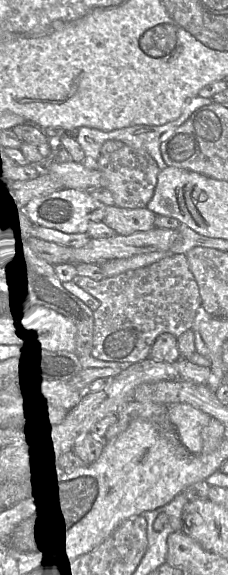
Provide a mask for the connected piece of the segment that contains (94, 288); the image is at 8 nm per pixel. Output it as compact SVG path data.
M171 254L149 266L99 281L79 275L73 281L101 303L94 311L91 355L103 361L134 364L148 359L157 337L171 333L179 338L192 328L197 309L202 305L186 254Z

